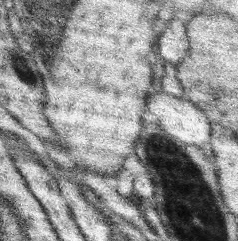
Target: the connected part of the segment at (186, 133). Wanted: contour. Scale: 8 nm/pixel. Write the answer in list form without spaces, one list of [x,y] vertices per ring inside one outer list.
[[[155,93],[147,107],[153,115],[157,115],[161,129],[171,137],[191,145],[205,145],[209,141],[212,133],[210,119],[188,100]]]

